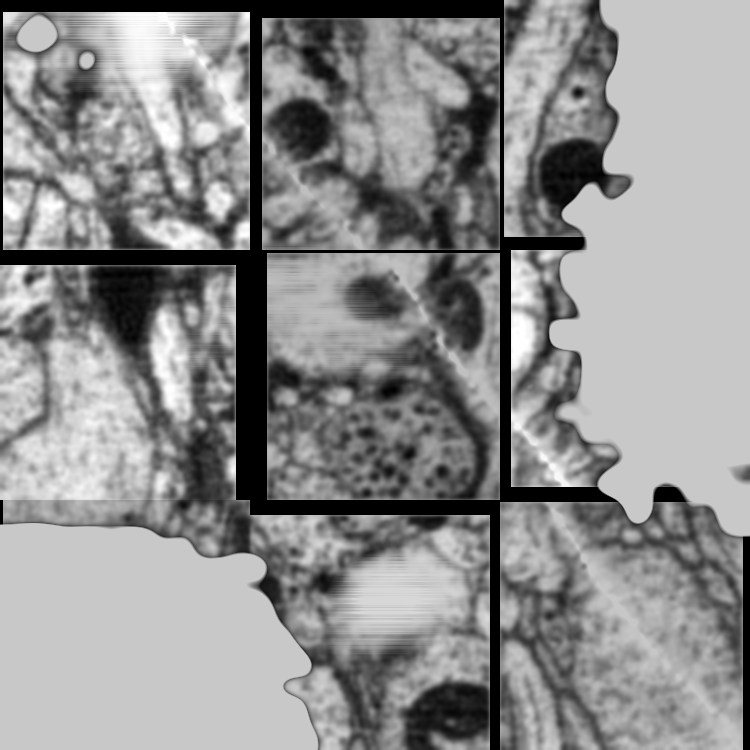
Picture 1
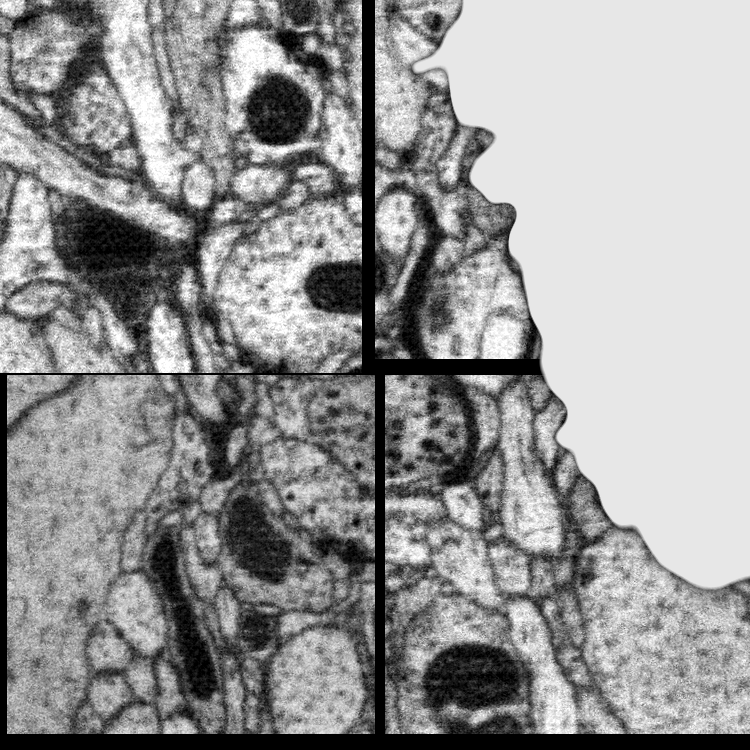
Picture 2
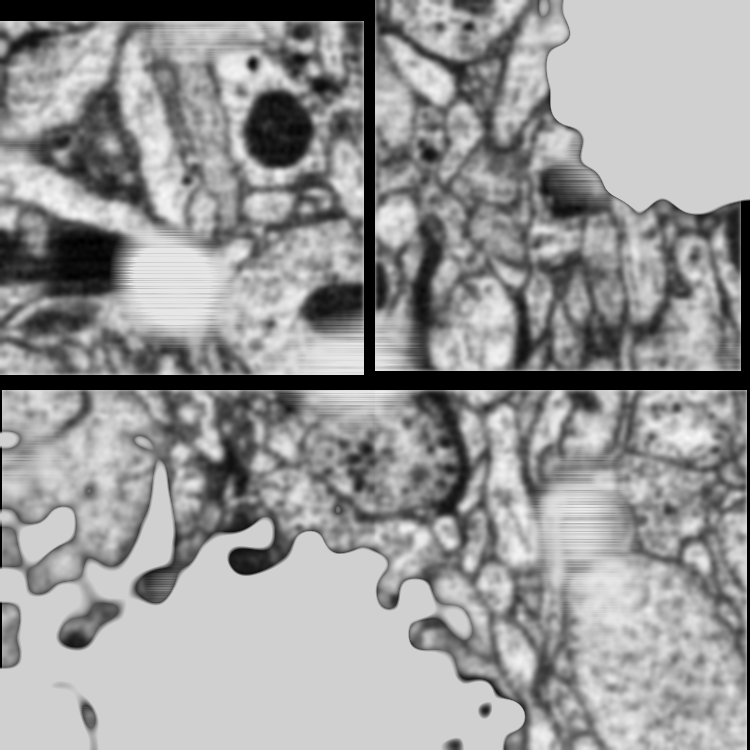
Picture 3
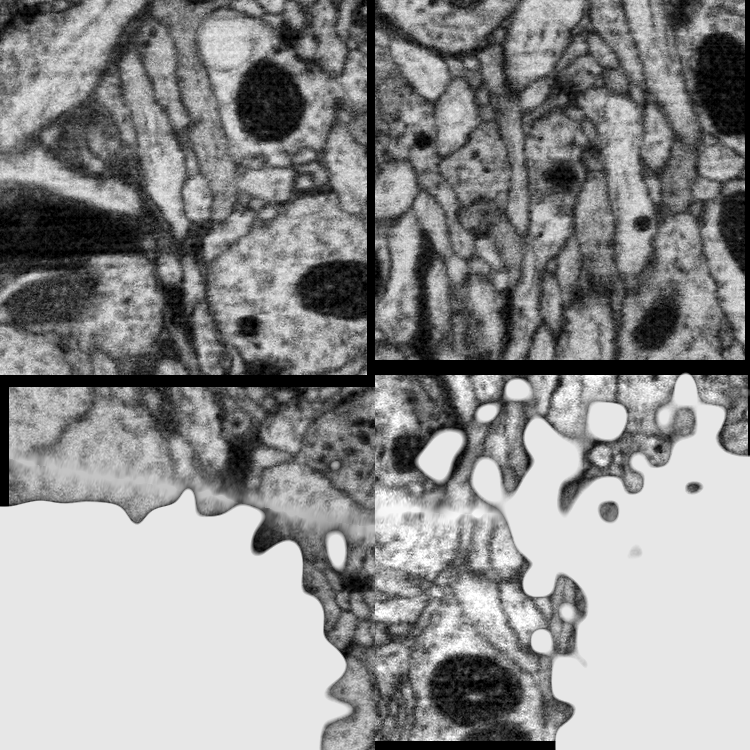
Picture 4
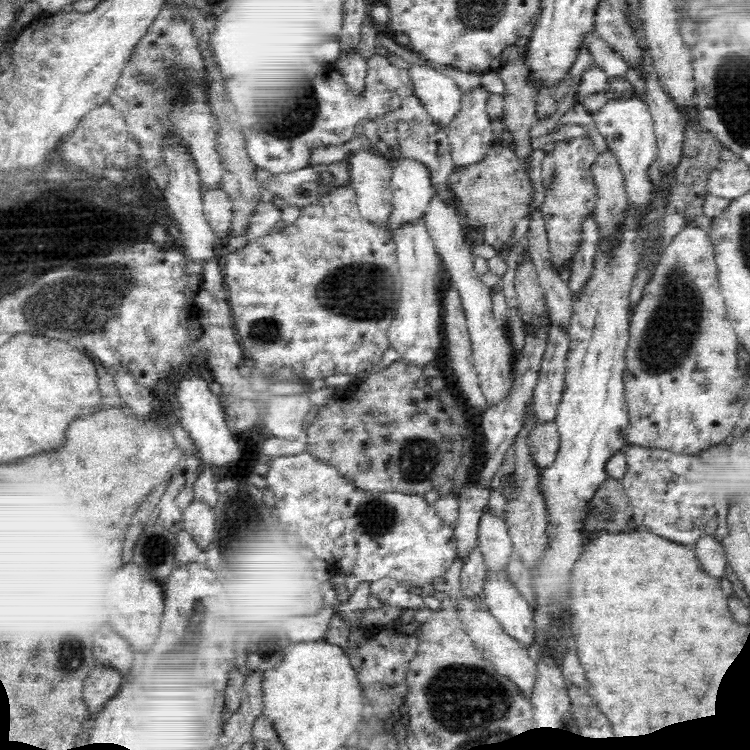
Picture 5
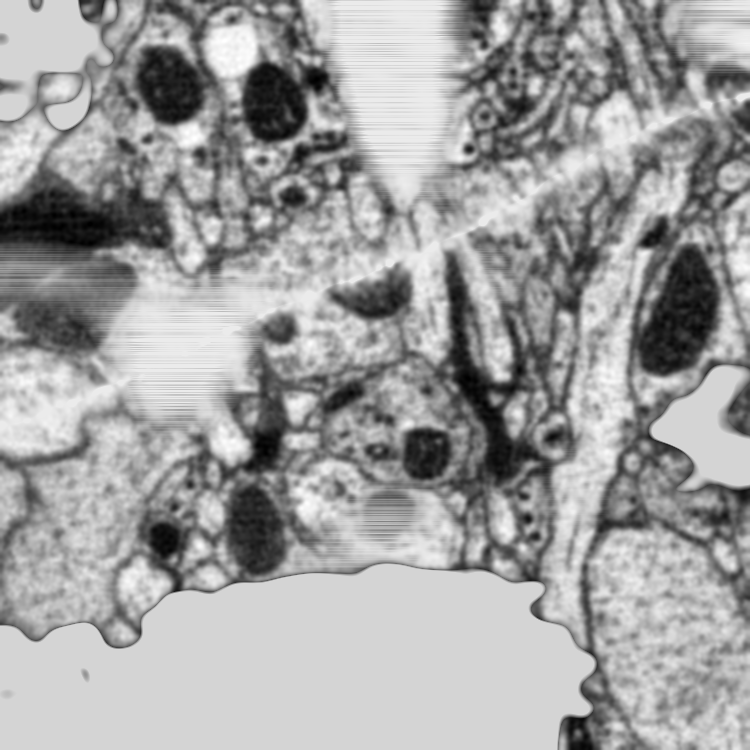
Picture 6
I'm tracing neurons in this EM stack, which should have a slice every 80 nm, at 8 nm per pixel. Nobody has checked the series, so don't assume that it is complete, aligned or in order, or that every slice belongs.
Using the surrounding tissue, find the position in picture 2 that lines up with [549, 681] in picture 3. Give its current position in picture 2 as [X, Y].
[561, 649]

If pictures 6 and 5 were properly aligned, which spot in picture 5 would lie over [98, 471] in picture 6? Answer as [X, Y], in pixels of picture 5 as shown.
[87, 476]

